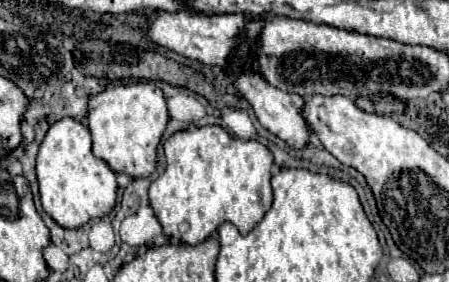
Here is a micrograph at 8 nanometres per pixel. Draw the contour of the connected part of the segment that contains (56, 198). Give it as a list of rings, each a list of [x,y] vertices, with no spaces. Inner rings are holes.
[[[63,118],[47,130],[37,154],[37,180],[43,210],[65,228],[79,228],[91,218],[101,218],[117,202],[117,174],[93,156],[91,132],[75,118]]]

